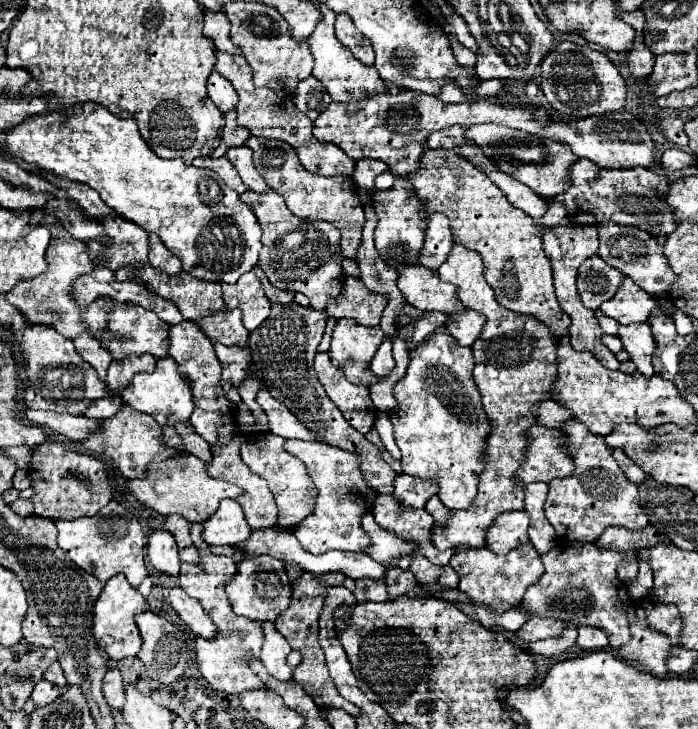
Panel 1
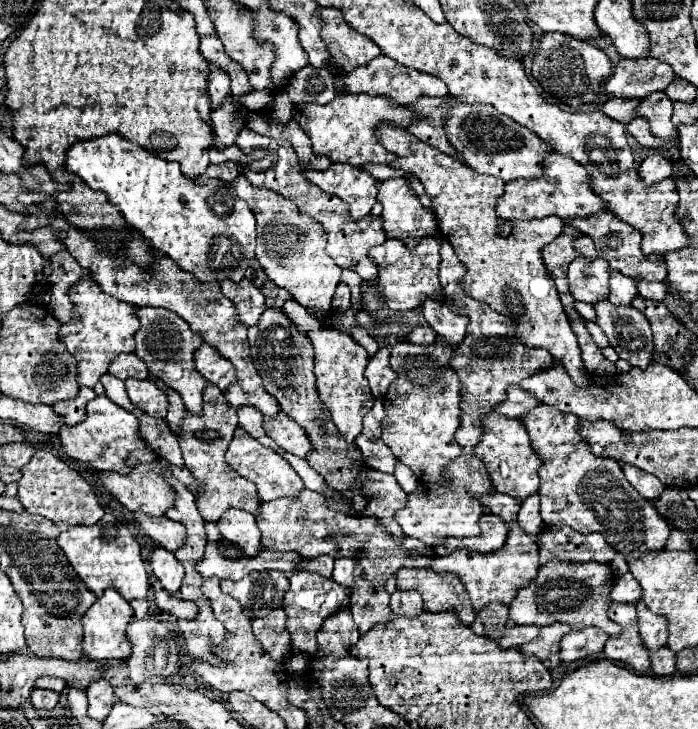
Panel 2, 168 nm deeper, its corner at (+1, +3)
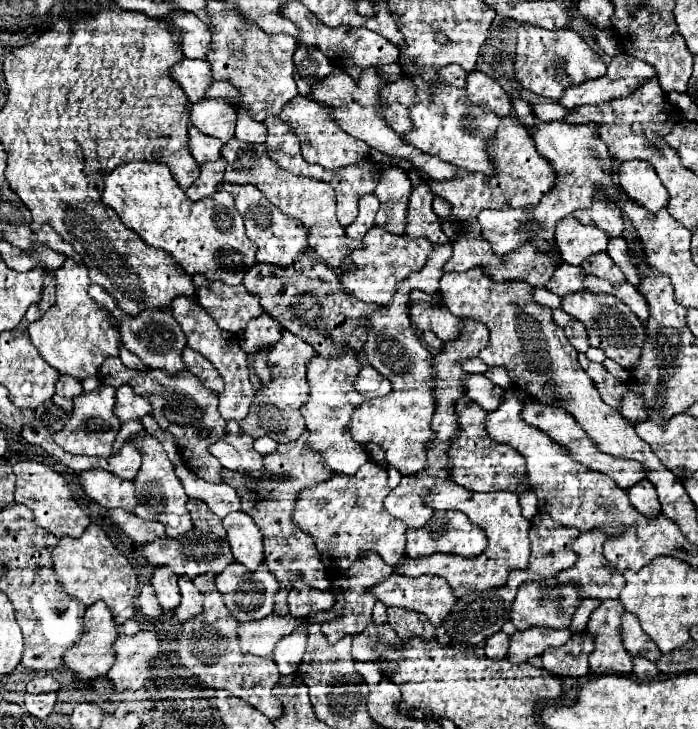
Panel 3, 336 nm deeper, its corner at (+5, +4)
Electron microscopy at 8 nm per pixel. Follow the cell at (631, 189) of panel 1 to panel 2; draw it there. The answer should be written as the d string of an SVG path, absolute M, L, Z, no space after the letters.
M548 154L544 158L544 176L536 180L512 180L504 186L502 198L496 202L496 214L502 220L532 220L532 218L546 218L558 216L562 220L572 218L586 218L606 210L606 204L600 196L590 190L590 176L586 174L582 164L576 164L572 158L562 154Z

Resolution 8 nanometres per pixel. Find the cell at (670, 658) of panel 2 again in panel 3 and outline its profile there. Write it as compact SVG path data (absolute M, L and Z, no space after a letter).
M634 657L634 669L632 669L632 673L638 679L644 679L644 681L660 677L660 671L658 671L656 663L650 661L650 659L644 659L644 657Z

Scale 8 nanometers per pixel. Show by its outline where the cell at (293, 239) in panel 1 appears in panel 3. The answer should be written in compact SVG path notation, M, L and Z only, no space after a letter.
M224 181L220 185L220 189L234 195L236 209L244 217L246 235L258 247L256 261L270 263L270 265L280 265L280 267L290 267L300 257L300 253L306 253L310 249L310 245L308 245L308 237L310 237L308 227L304 227L298 219L288 217L278 207L274 207L274 203L270 203L256 185L234 185L234 183Z

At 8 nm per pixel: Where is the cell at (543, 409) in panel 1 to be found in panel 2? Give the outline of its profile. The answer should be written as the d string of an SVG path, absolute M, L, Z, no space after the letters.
M512 384L512 386L508 386L506 400L502 400L494 410L504 414L504 416L508 416L508 418L522 418L522 416L526 416L538 404L540 402L534 396L522 392L516 384Z

